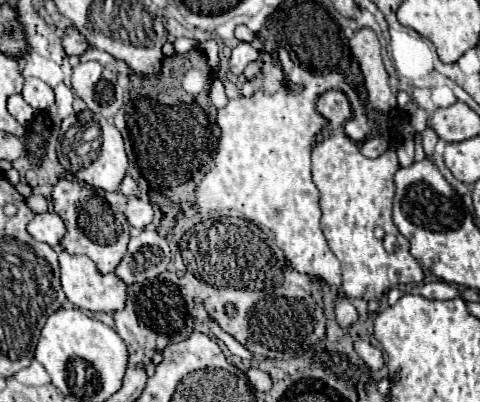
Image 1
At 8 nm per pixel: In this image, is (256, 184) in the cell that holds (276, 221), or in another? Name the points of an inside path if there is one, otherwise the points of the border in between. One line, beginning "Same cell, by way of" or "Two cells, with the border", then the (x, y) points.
Same cell, by way of (261, 203)

